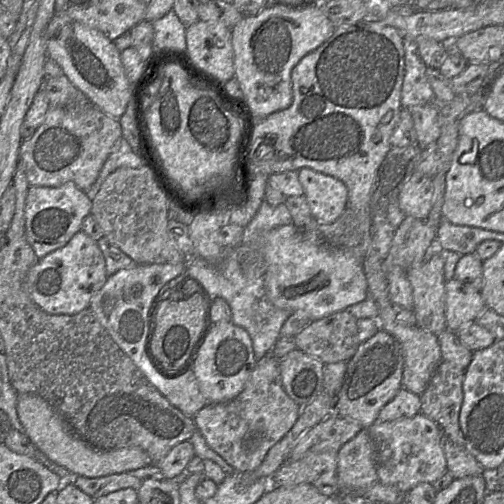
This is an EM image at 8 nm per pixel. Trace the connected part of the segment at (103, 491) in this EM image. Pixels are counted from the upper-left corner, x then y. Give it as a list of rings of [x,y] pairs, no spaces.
[[[123,472],[96,478],[78,476],[75,484],[80,490],[96,500],[107,494],[126,488],[138,491],[142,481],[128,472]]]

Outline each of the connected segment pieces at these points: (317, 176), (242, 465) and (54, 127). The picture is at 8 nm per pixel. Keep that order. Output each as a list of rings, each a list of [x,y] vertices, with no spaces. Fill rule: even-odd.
[[[306,167],[298,170],[298,179],[314,219],[331,224],[340,217],[348,205],[348,189],[341,180]]]
[[[269,352],[256,361],[237,397],[227,402],[207,403],[194,416],[194,422],[208,446],[236,472],[244,473],[261,465],[268,451],[291,430],[301,409],[283,389],[279,360]]]
[[[91,106],[85,112],[68,112],[60,107],[50,107],[43,123],[34,134],[22,140],[19,163],[24,167],[30,186],[59,187],[74,182],[81,190],[88,190],[112,151],[114,143],[122,137],[118,119],[114,119]]]

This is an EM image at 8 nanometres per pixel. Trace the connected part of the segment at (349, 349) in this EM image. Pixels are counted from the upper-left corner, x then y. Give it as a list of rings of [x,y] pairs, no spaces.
[[[347,310],[315,320],[295,336],[296,346],[324,364],[348,362],[361,343],[357,320]]]

